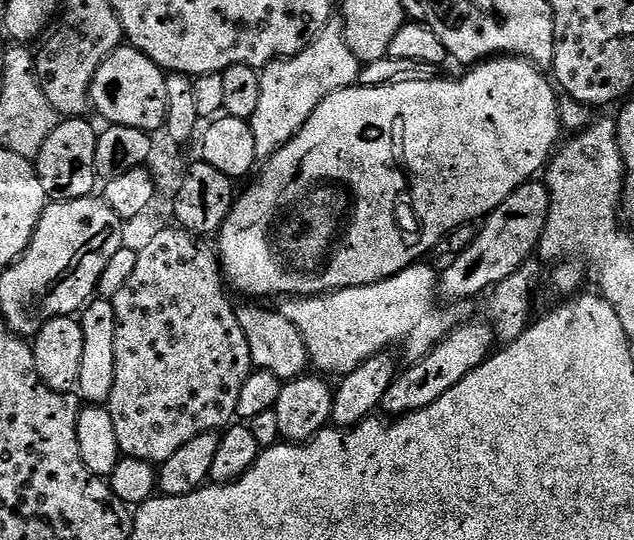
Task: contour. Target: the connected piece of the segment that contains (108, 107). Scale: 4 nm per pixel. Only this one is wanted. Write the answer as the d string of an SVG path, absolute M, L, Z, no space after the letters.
M123 44L112 51L100 64L90 85L90 101L93 109L112 126L140 128L147 132L161 131L168 112L167 71L160 69L151 58L136 47Z

